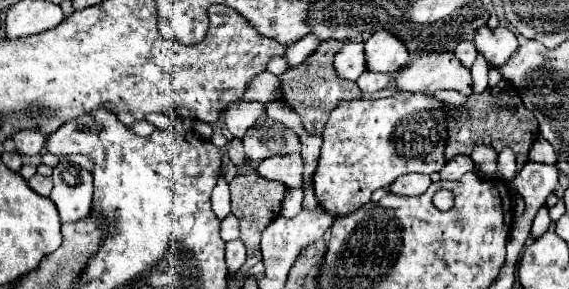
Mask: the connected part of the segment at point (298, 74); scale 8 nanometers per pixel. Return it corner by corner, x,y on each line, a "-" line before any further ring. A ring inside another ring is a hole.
325,40
325,42
319,44
319,48
303,64
299,64
295,68
287,68
279,76
281,96
285,96
283,100
297,100
297,114
301,116
301,122
303,122
303,126
305,126
305,130
309,134
313,134
315,126
325,128
331,110
343,98
349,98
349,100
357,98
357,84
341,80
341,78
335,78
335,72
331,70
331,58
339,50
339,46
343,46
343,42

